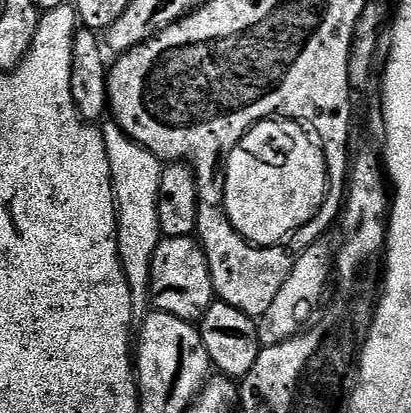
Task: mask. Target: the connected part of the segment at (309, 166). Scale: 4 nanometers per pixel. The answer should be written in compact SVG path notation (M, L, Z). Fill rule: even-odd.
M290 119L259 121L227 157L223 207L244 242L259 248L282 244L315 217L327 194L327 156L302 123Z

